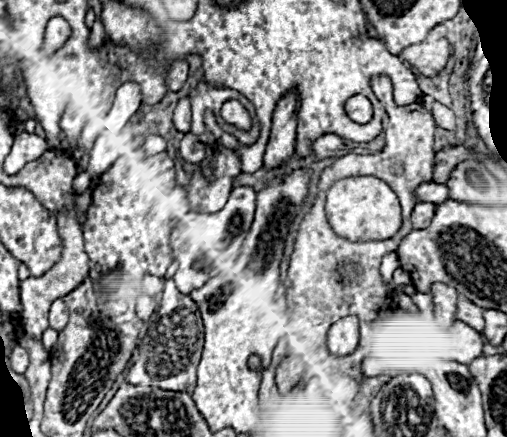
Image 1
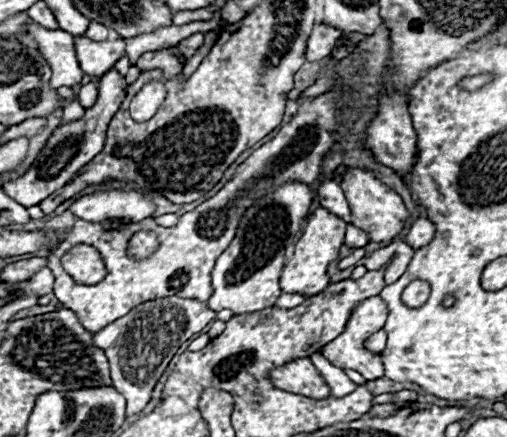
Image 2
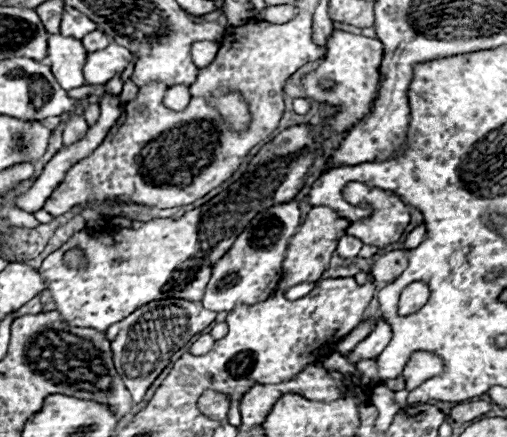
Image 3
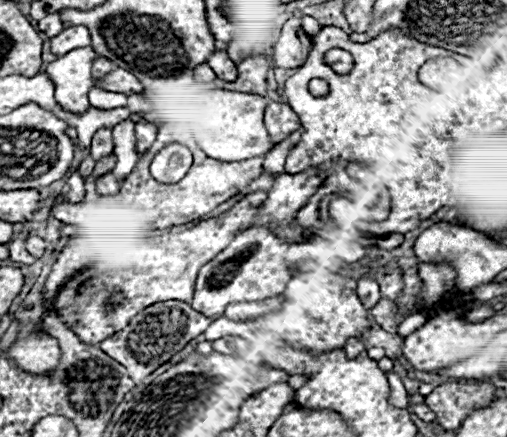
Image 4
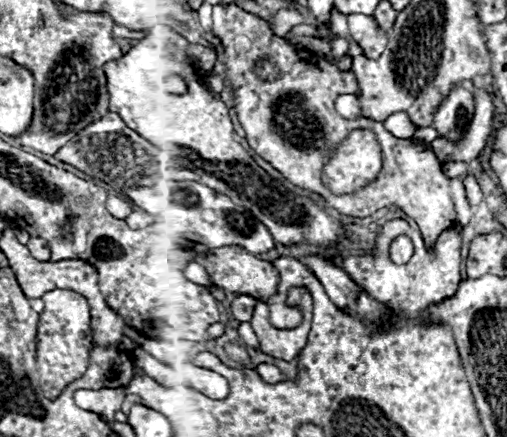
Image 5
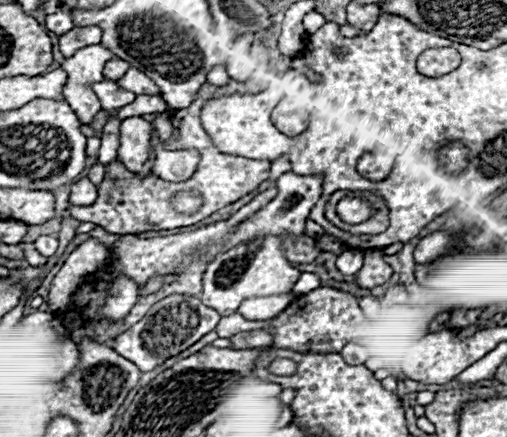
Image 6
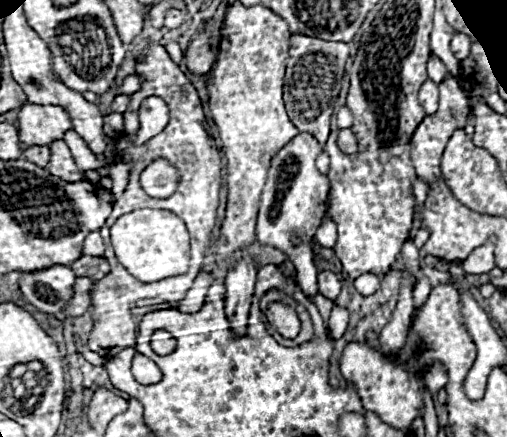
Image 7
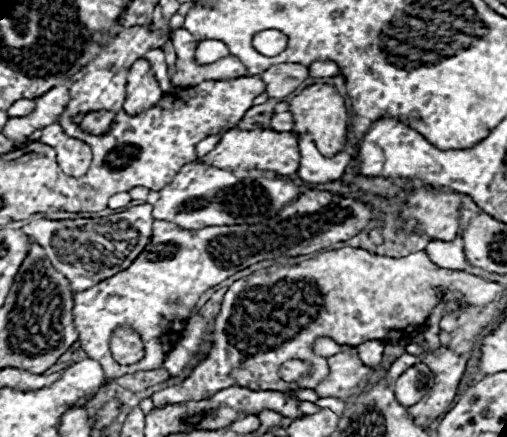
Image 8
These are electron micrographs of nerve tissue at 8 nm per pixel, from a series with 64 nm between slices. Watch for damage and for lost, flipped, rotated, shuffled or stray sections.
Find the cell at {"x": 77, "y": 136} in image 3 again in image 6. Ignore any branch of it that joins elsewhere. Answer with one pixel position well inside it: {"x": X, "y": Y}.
{"x": 84, "y": 195}

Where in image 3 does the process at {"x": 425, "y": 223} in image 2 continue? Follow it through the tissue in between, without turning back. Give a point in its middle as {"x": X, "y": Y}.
{"x": 416, "y": 237}

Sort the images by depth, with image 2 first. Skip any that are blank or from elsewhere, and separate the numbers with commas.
2, 8, 3, 5, 1, 7, 4, 6

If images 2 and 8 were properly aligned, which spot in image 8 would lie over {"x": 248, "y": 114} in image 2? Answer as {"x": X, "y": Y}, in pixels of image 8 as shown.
{"x": 340, "y": 277}

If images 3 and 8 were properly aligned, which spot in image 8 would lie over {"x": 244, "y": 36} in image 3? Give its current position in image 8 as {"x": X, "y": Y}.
{"x": 405, "y": 320}

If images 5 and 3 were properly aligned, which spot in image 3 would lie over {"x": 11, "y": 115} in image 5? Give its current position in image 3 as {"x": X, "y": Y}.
{"x": 88, "y": 429}

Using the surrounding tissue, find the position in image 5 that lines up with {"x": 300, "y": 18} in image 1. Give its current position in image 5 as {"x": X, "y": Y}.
{"x": 401, "y": 358}

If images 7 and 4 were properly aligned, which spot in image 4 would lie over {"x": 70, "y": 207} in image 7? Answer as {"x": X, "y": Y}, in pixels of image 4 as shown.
{"x": 157, "y": 66}

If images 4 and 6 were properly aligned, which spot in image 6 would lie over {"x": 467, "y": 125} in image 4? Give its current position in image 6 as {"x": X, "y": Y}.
{"x": 457, "y": 128}

